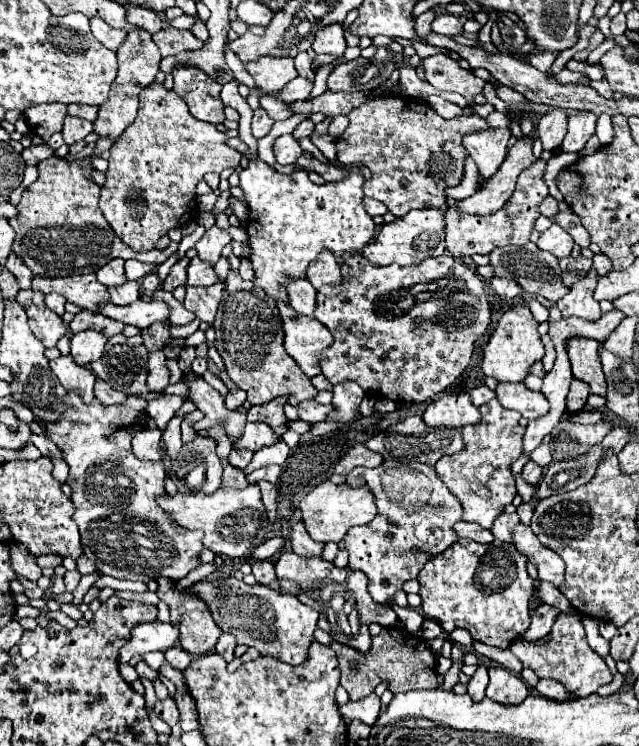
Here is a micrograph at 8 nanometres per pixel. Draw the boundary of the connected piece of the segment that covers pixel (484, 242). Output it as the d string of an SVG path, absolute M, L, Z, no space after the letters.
M539 159L531 167L523 171L523 177L519 177L517 189L507 205L503 205L497 213L491 213L487 217L479 215L467 215L459 211L457 205L451 205L445 213L447 219L447 251L461 259L461 257L473 257L475 253L487 255L495 247L505 247L505 245L525 245L529 241L529 235L534 230L535 221L537 220L537 207L539 203L547 197L547 183L543 179L545 173L545 161Z

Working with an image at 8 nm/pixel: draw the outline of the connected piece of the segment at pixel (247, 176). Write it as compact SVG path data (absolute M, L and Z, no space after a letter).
M251 159L239 177L239 187L249 205L247 235L253 251L253 283L275 301L289 301L289 279L303 279L307 265L317 259L323 249L333 251L333 255L341 259L343 253L361 251L375 235L375 223L363 207L365 177L361 171L349 171L349 175L337 183L315 185L305 171L281 175L271 165Z

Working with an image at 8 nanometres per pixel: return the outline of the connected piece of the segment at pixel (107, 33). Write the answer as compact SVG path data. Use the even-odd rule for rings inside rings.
M97 17L91 19L91 31L111 51L117 51L117 47L125 41L125 35L127 35L123 29L113 29L103 19L97 19Z

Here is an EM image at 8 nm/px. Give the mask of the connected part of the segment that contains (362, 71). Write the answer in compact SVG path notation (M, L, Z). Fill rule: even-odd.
M379 47L371 59L357 57L341 63L327 79L329 91L373 91L385 83L397 69L393 55L387 47Z

